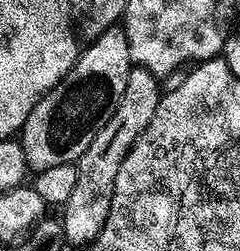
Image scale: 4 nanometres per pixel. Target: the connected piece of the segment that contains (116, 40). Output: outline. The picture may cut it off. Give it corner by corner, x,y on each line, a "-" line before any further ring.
122,25
110,26
100,38
96,38
84,49
70,72
58,84
52,86
48,94
44,94
43,99
33,108
33,112
29,112
21,131
21,141
28,167
38,172
45,168
54,168
57,164
78,163
85,148
93,144
93,136
97,136
97,132
101,132
101,128
109,124
109,116
117,112
117,104
121,104
121,96
125,96
125,80
132,68
129,44

